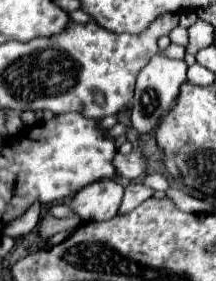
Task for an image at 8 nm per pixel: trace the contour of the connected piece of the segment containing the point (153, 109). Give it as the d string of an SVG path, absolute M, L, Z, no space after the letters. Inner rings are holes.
M160 51L150 59L150 63L146 67L142 67L142 71L138 73L138 79L136 79L136 93L134 93L134 99L132 99L132 115L130 115L130 121L132 121L132 127L138 131L138 133L148 133L152 131L160 117L172 107L172 103L176 101L178 97L178 91L180 91L180 85L186 81L186 61L182 59L170 59L166 55L162 55Z

